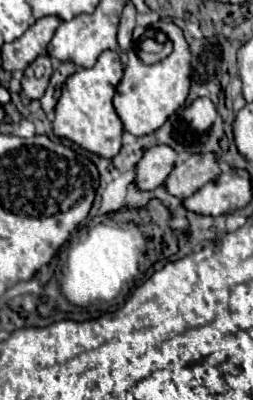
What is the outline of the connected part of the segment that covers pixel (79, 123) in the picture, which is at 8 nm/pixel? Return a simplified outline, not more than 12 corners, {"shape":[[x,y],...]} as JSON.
{"shape":[[116,51],[62,89],[54,135],[116,157],[112,105],[124,65]]}

